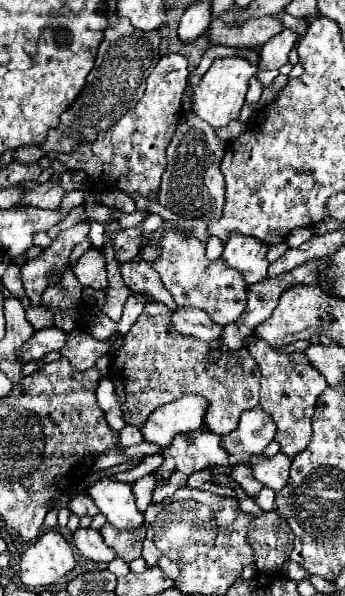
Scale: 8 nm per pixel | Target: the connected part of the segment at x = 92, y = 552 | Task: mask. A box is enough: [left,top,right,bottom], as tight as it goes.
[73,528,117,562]

